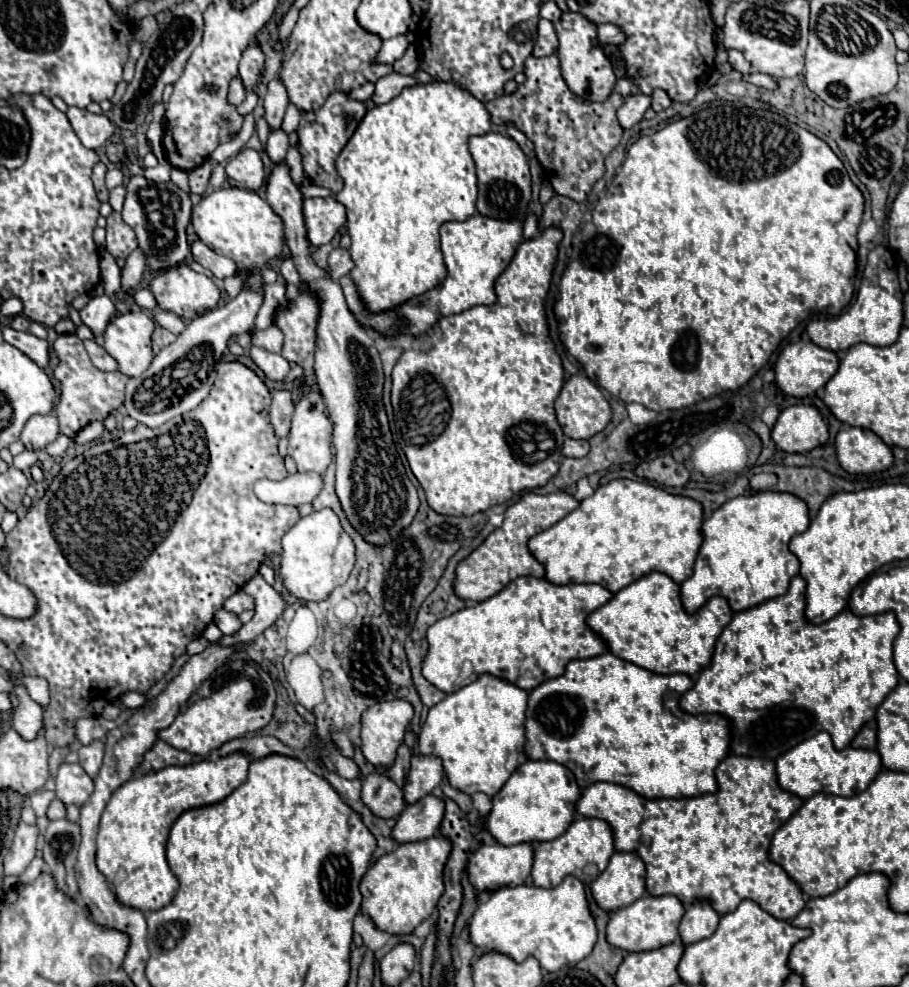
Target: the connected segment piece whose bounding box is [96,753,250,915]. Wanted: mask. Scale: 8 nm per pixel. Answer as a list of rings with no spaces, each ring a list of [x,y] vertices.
[[[232,753],[220,761],[200,761],[186,767],[166,767],[156,773],[132,777],[120,785],[102,811],[96,839],[96,867],[106,877],[116,899],[148,915],[166,907],[178,891],[178,881],[166,861],[166,841],[172,823],[188,809],[222,801],[246,781],[250,759]]]

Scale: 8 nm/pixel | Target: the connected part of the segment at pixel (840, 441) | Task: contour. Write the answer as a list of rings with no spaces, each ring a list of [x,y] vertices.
[[[844,425],[836,435],[836,457],[840,467],[852,475],[878,473],[892,467],[890,447],[870,429]]]

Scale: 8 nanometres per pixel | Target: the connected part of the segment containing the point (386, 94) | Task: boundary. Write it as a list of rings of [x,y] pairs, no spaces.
[[[390,73],[386,77],[380,77],[374,85],[374,95],[372,95],[372,101],[376,105],[382,105],[382,103],[388,103],[390,99],[394,99],[404,87],[412,87],[416,85],[418,81],[410,75],[400,75],[400,73]]]

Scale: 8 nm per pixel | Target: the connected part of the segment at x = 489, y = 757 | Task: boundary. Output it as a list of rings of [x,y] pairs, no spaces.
[[[482,675],[456,693],[446,695],[428,711],[428,717],[418,735],[418,749],[422,755],[436,755],[442,759],[450,785],[466,795],[482,791],[496,795],[508,781],[510,773],[528,761],[524,755],[524,711],[528,693],[516,685]]]

